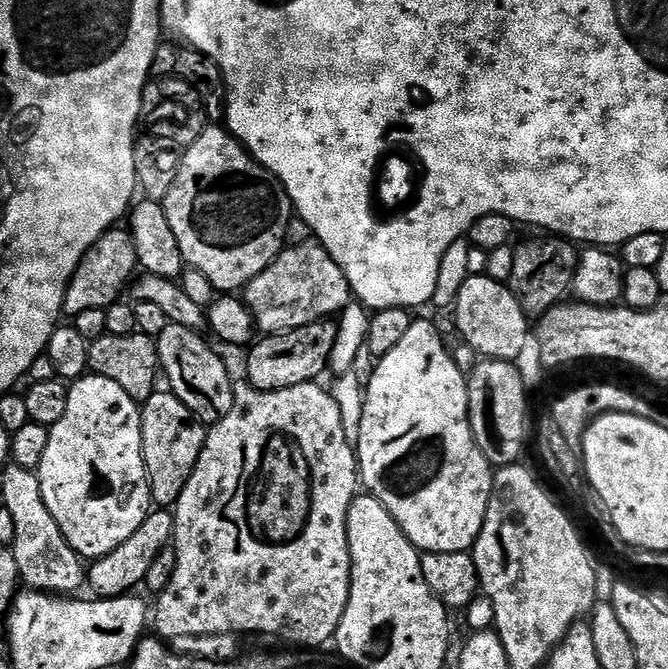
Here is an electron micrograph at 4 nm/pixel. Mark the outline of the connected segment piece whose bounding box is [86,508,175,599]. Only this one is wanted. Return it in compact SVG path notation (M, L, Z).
M158 508L151 511L143 520L142 526L126 542L122 542L121 546L112 550L110 554L104 555L102 559L91 563L86 574L89 589L93 590L91 593L99 599L112 599L137 589L134 587L144 583L145 576L150 572L155 558L171 543L174 533L175 515L169 509Z

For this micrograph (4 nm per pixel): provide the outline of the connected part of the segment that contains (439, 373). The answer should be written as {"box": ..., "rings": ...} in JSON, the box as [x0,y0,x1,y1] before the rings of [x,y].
{"box":[354,318,494,553],"rings":[[[420,318],[413,319],[409,332],[400,339],[398,346],[394,346],[394,350],[390,350],[390,354],[379,357],[375,363],[376,369],[373,370],[372,377],[366,380],[362,426],[354,441],[363,487],[374,498],[378,498],[378,502],[382,502],[382,506],[386,506],[386,510],[390,510],[390,514],[396,519],[398,526],[406,534],[408,541],[416,548],[419,548],[421,553],[471,552],[476,544],[478,534],[482,530],[482,522],[486,518],[488,499],[492,493],[494,468],[493,465],[489,464],[487,458],[482,454],[482,450],[476,444],[472,427],[468,421],[468,376],[466,372],[463,372],[456,365],[455,358],[448,353],[448,348],[444,345],[444,340],[440,337],[439,330],[430,321],[420,320]]]}

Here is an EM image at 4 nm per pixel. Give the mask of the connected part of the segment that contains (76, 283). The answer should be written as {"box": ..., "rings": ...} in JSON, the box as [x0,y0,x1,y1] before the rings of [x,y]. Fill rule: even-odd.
{"box":[63,226,138,316],"rings":[[[117,226],[110,229],[78,262],[78,270],[74,270],[74,278],[70,278],[70,286],[66,290],[63,315],[80,316],[83,312],[106,310],[125,295],[126,289],[133,283],[138,272],[138,254],[134,250],[131,231]]]}

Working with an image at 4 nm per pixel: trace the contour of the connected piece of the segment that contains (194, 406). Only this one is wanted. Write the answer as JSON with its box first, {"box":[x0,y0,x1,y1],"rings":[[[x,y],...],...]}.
{"box":[156,324,236,425],"rings":[[[168,324],[156,340],[156,349],[160,355],[163,375],[168,375],[167,387],[173,396],[177,396],[205,425],[216,424],[230,410],[236,401],[234,383],[228,377],[228,368],[224,360],[204,341],[198,332],[186,330],[186,326]]]}

